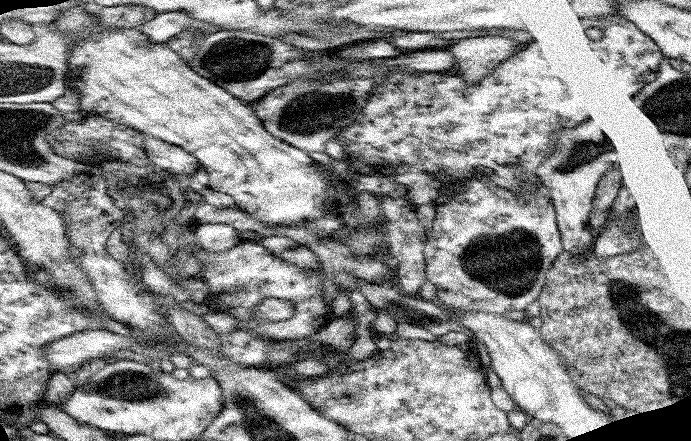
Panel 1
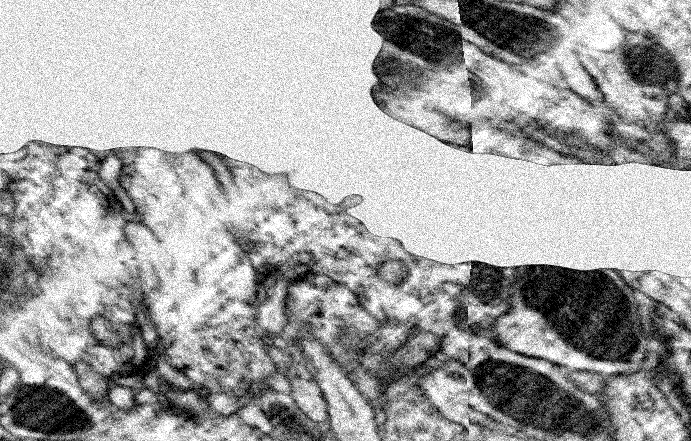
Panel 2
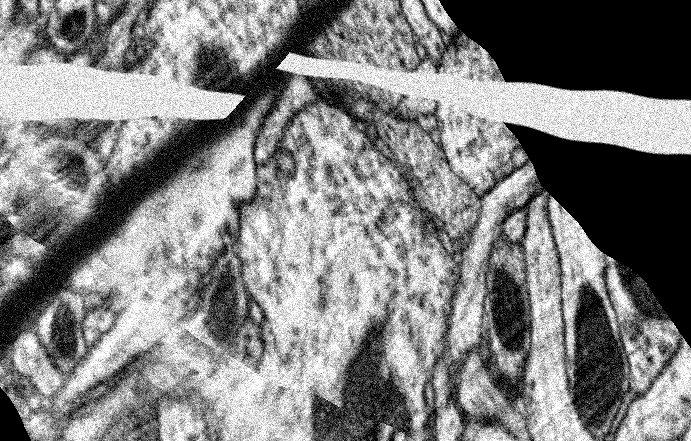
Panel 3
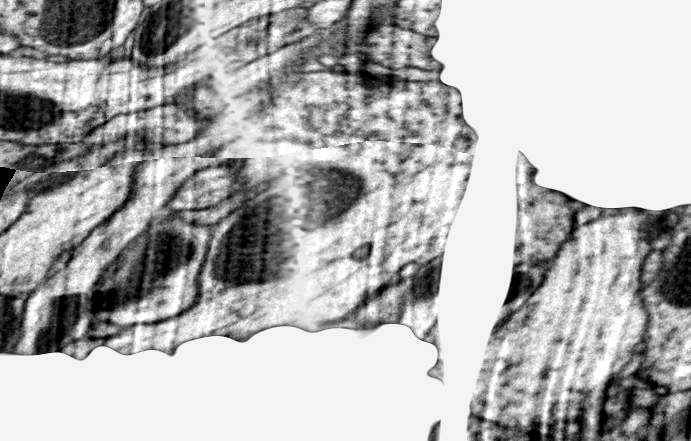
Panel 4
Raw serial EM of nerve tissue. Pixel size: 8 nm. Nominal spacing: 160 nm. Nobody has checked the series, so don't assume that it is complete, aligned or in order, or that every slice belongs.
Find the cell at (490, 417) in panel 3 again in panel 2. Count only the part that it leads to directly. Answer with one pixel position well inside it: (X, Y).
(436, 126)

